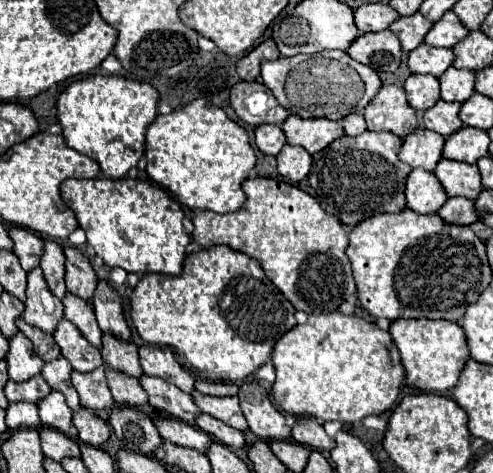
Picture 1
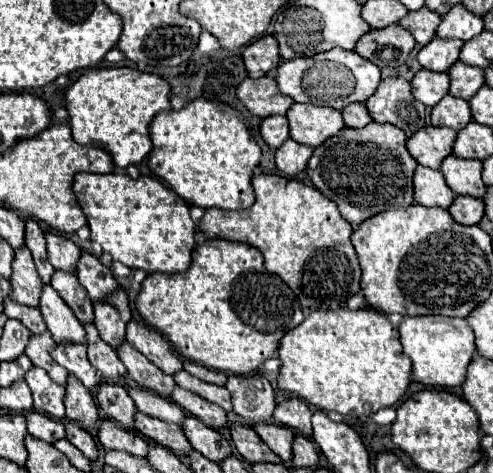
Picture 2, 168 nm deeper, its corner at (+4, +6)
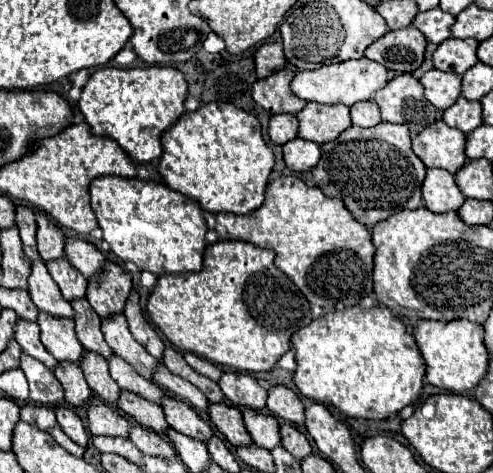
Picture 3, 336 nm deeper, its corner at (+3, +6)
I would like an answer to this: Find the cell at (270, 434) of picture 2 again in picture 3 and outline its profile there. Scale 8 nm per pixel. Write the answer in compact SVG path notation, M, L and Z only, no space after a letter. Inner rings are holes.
M241 408L243 414L243 422L245 428L251 436L251 440L267 450L273 450L281 440L279 436L279 422L275 416L267 414L267 412L257 412L257 410L249 410L249 408Z

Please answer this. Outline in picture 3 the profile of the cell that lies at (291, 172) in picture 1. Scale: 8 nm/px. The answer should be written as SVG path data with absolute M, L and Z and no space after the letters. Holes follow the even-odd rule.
M295 138L283 146L285 164L287 164L287 168L291 168L295 172L311 170L319 162L319 156L321 156L319 144L303 140L303 138Z

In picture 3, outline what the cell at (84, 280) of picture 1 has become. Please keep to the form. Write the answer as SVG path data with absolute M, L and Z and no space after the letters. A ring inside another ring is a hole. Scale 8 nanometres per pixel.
M37 214L37 250L41 260L49 262L53 258L63 258L65 256L65 236L61 228L47 216L47 214Z

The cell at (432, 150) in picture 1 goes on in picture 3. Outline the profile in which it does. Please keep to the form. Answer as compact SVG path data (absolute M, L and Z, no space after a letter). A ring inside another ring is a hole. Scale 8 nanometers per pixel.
M439 120L427 126L413 140L413 152L427 168L443 168L455 174L467 162L465 140L467 136L461 130L451 128Z

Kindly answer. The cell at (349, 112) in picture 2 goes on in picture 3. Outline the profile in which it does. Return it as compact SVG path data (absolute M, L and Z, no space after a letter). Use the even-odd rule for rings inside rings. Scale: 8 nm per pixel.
M369 100L369 102L357 102L355 106L351 106L351 120L353 120L355 126L373 128L377 122L381 122L379 106L373 100Z

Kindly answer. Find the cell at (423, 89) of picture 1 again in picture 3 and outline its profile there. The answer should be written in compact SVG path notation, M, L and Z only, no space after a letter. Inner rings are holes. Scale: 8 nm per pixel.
M429 70L421 84L425 86L425 98L435 104L437 110L449 108L461 96L461 76L443 72L443 70Z

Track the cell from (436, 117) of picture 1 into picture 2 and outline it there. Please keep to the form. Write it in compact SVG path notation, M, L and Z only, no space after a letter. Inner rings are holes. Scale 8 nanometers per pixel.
M446 94L430 112L432 126L448 126L452 130L462 130L472 120L470 106L462 98Z

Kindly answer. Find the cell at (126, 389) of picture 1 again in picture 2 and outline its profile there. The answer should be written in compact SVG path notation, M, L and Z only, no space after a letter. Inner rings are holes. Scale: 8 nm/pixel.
M84 324L84 328L86 328L86 340L88 340L88 360L100 372L100 378L108 380L108 382L124 380L128 370L122 364L122 360L118 358L116 350L108 348L108 344L104 344L100 340L94 324Z

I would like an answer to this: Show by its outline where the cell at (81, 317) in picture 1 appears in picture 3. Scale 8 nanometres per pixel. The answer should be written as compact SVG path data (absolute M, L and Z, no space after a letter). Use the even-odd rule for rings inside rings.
M59 258L59 260L49 260L47 262L47 270L51 274L51 278L57 282L61 294L65 296L65 300L75 300L75 298L83 298L85 296L85 288L87 288L87 278L71 266L71 262L67 258Z

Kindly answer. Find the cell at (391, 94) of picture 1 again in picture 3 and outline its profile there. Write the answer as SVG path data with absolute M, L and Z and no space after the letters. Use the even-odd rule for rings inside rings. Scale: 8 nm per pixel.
M413 74L389 80L385 88L375 92L375 102L385 122L405 124L413 136L431 126L437 116L437 108L423 96L423 84Z

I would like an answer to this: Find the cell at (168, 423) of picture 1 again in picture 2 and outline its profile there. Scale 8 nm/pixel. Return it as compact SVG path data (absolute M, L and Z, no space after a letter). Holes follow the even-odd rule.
M130 388L128 394L134 400L136 408L150 418L156 418L156 420L162 420L162 422L172 422L172 424L178 424L178 426L182 426L184 420L186 420L186 412L168 398L162 398L154 392L138 390L138 388Z

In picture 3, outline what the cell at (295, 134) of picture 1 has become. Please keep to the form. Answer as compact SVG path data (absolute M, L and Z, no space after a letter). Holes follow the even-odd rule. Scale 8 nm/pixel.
M307 102L307 106L297 114L297 118L299 136L315 144L335 140L343 130L351 126L347 106L323 106L317 102Z

